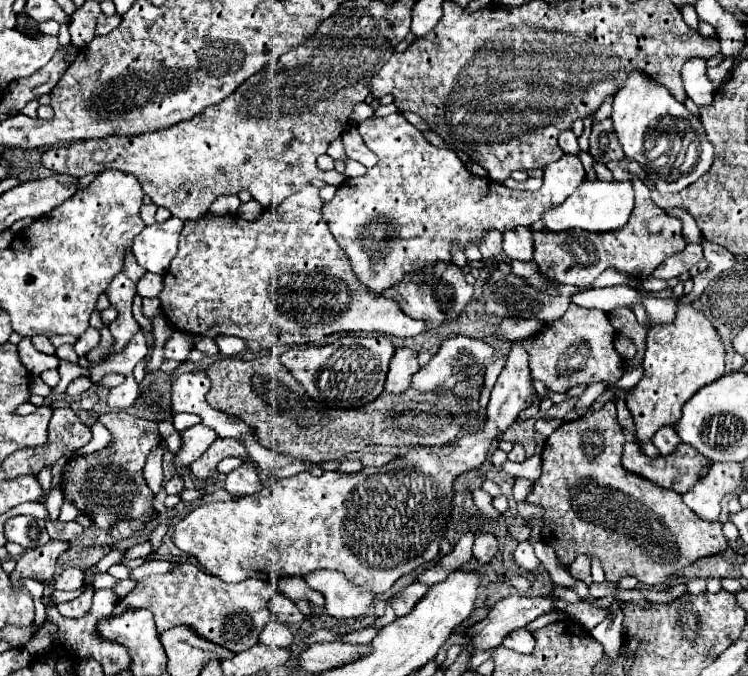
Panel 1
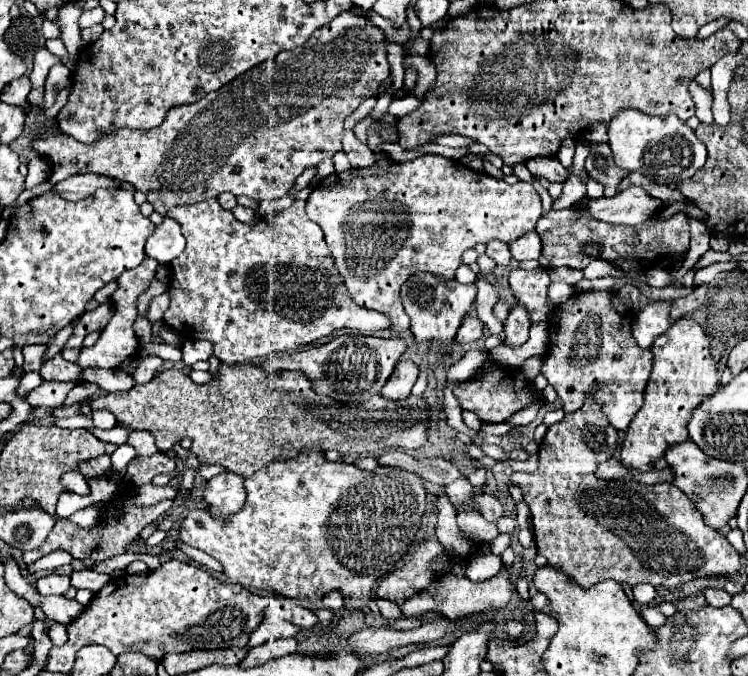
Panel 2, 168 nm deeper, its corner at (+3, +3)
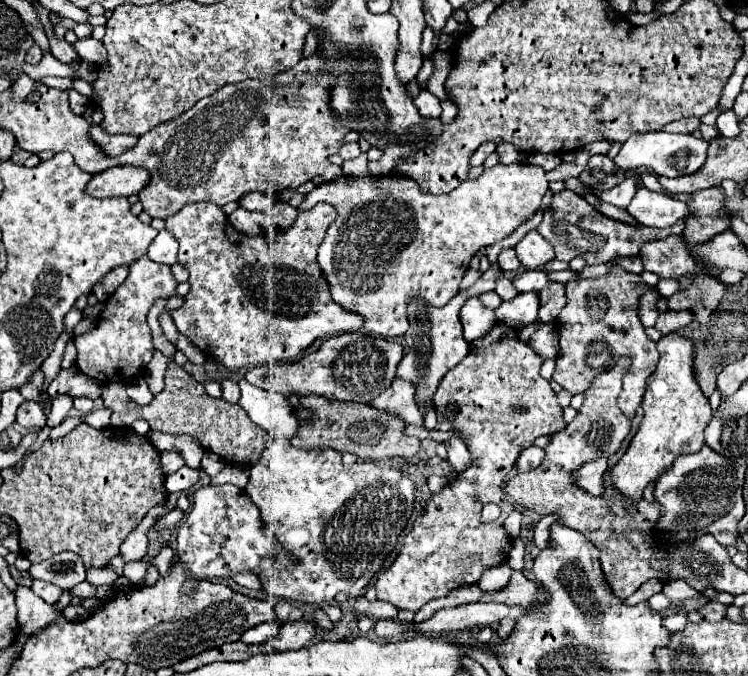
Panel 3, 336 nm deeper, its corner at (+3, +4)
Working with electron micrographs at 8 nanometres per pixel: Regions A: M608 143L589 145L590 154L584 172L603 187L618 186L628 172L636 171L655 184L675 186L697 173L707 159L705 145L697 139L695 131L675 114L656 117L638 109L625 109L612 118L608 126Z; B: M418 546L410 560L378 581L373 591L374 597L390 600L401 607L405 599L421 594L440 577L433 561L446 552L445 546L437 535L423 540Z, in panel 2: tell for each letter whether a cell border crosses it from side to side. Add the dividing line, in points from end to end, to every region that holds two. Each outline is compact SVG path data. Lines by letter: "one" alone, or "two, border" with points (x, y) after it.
A: two, border (608, 142), (613, 160), (620, 167), (628, 171)
B: one

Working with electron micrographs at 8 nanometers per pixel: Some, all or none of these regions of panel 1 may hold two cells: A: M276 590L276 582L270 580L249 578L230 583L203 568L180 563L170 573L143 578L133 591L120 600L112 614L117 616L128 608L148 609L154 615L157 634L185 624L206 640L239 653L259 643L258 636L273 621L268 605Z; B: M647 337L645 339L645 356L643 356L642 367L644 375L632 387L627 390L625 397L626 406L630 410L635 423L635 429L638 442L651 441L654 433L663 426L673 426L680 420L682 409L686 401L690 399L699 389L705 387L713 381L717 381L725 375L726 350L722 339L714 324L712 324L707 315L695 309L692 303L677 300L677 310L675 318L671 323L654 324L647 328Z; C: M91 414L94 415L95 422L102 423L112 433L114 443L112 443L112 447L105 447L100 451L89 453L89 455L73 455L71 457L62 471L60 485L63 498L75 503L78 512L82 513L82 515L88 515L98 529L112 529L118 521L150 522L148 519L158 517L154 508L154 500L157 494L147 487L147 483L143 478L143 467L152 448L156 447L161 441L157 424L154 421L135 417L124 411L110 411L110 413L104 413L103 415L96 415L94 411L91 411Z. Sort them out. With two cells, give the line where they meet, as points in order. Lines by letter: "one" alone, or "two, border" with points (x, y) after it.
A: one
B: one
C: one

